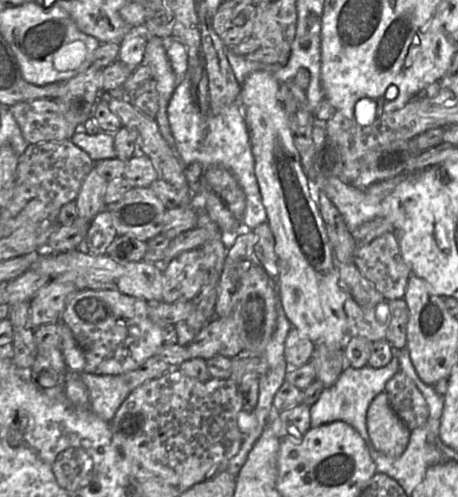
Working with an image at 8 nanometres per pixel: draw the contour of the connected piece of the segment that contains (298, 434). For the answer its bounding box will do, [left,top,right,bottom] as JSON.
[270,403,311,439]

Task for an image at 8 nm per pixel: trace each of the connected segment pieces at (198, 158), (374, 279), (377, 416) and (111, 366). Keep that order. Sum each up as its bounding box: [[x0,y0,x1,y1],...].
[[167,69,267,230],[354,233,412,300],[367,391,411,458],[61,289,164,375]]

